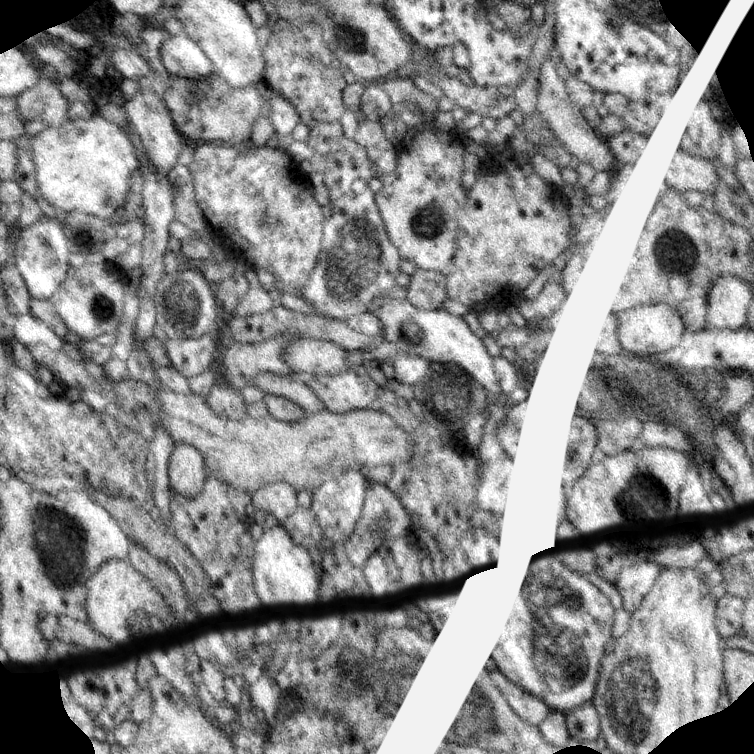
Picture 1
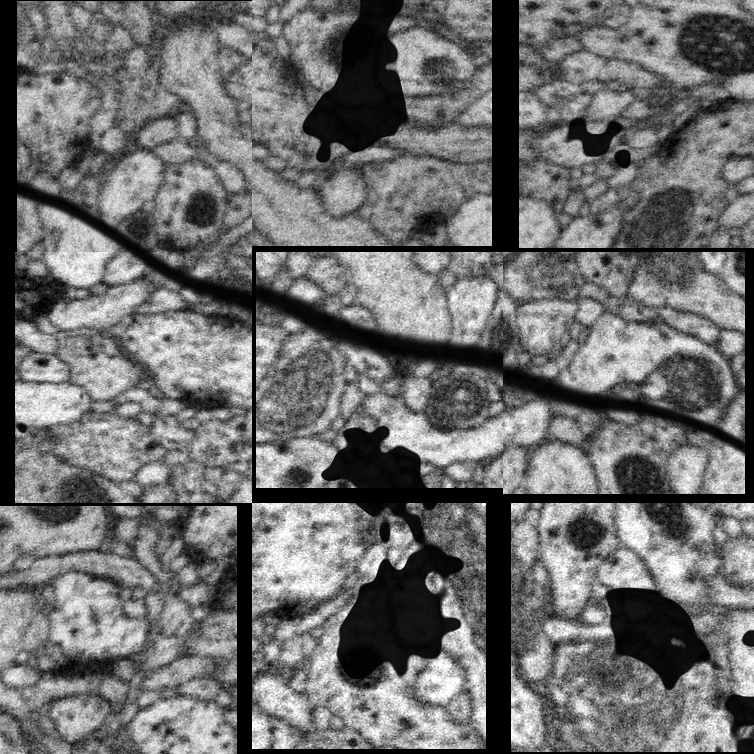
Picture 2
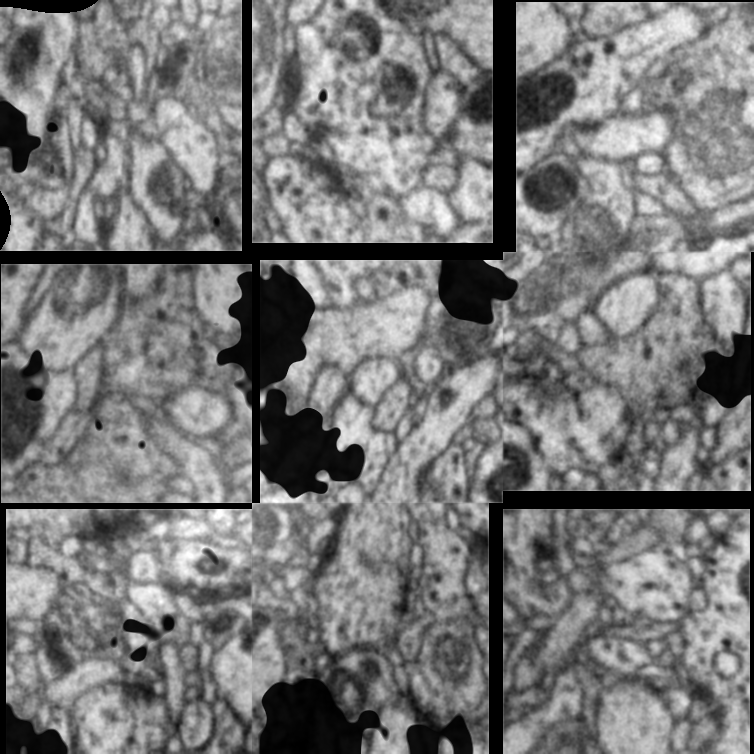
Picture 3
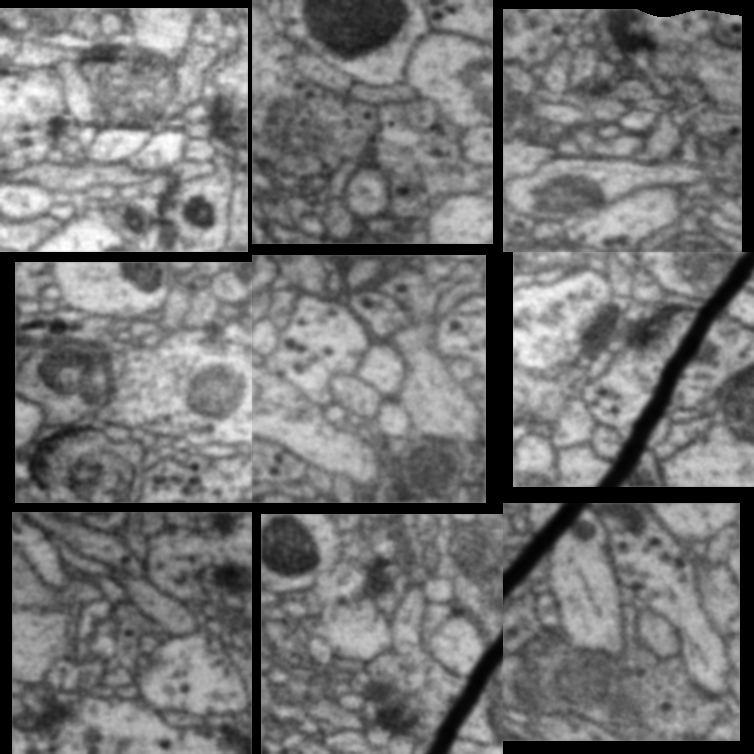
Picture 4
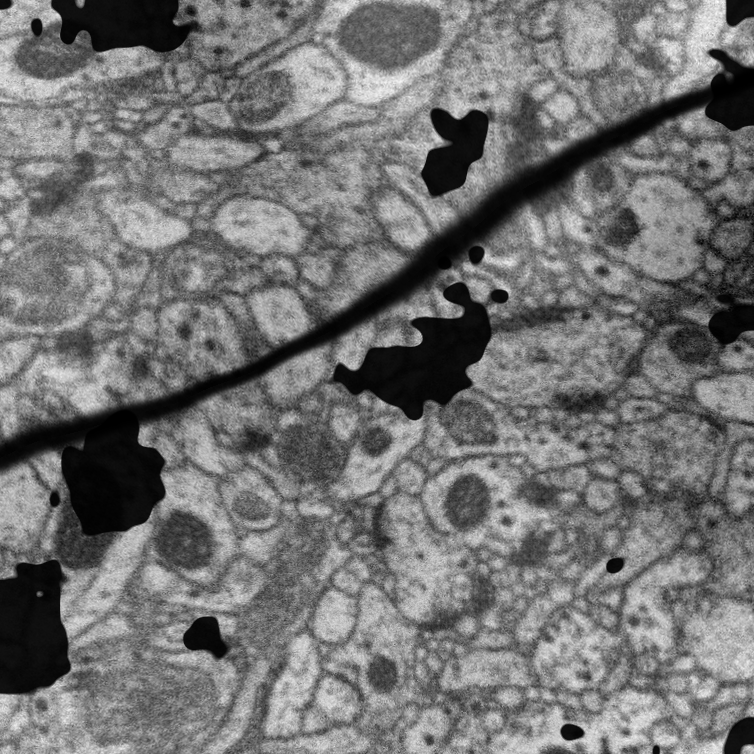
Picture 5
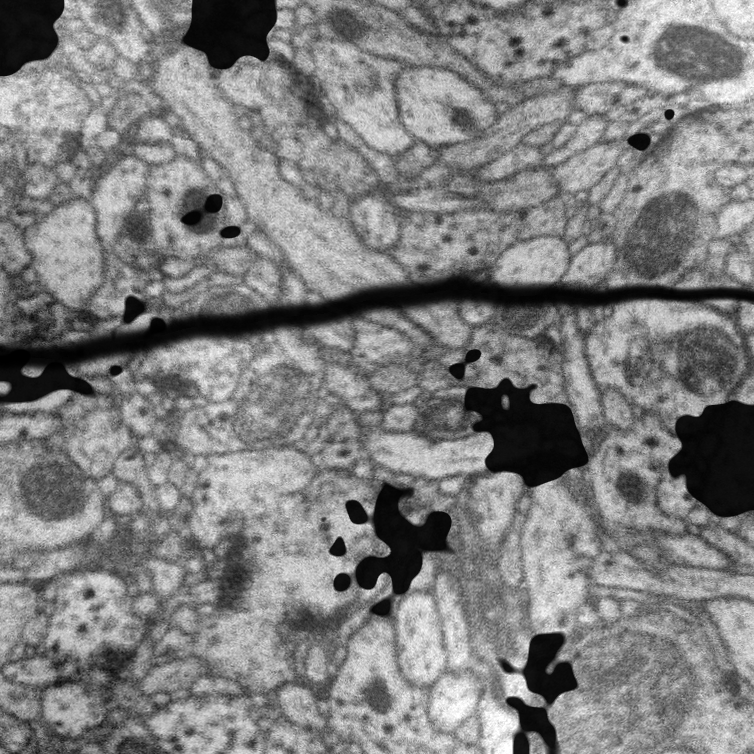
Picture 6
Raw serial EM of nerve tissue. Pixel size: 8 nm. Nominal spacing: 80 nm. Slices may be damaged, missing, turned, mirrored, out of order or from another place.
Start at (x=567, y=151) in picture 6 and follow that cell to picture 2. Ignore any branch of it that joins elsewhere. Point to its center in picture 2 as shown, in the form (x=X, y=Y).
(x=607, y=105)

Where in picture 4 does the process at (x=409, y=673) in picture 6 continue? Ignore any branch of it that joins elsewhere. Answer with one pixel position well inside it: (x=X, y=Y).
(x=460, y=645)

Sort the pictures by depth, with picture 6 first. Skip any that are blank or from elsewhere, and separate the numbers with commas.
6, 2, 1, 5, 3, 4

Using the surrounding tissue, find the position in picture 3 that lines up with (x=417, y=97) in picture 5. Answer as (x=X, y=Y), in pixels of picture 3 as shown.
(x=68, y=434)

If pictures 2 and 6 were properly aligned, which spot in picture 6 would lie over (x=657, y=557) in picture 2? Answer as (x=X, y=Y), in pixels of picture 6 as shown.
(x=642, y=555)

